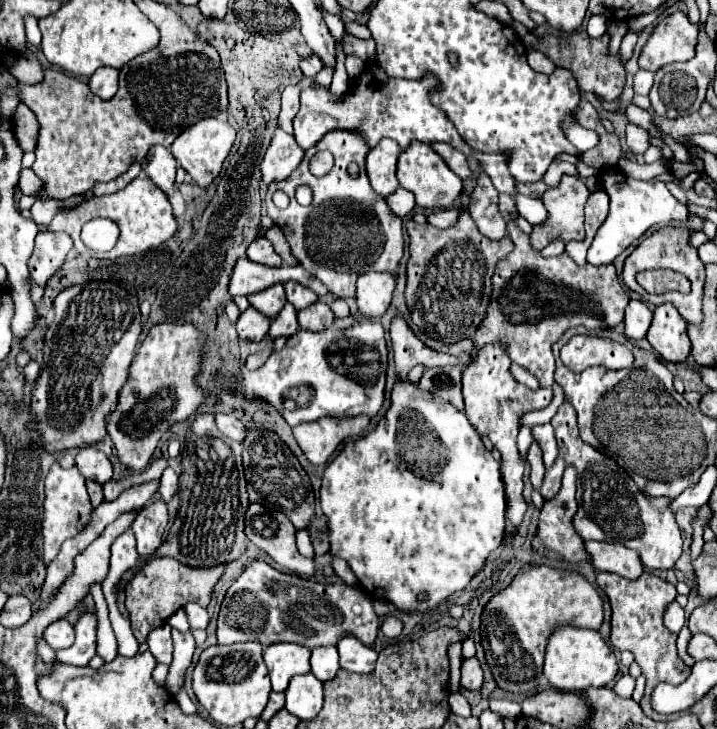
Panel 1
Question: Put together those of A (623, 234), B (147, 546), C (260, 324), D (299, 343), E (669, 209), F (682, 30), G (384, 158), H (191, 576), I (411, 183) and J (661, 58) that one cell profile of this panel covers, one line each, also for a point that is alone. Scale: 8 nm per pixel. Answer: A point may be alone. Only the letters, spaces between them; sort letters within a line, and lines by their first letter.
A E
B
C
D
F J
G
H
I

